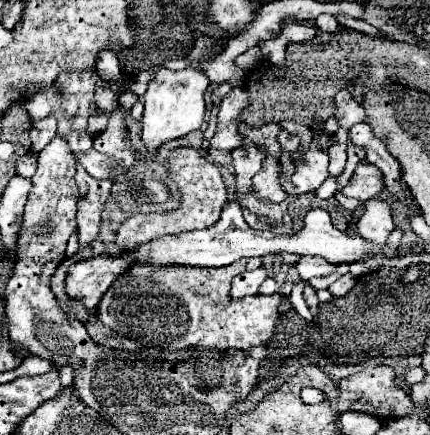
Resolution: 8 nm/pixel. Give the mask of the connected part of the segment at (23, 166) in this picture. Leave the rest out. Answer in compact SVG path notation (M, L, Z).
M26 153L16 161L16 173L22 177L32 177L36 173L36 153Z

